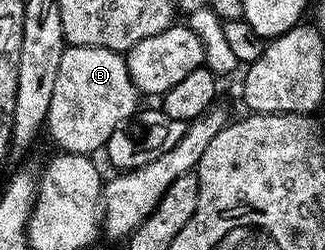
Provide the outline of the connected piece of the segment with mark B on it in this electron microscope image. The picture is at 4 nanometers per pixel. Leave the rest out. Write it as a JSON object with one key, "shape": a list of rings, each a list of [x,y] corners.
{"shape":[[[94,46],[65,47],[62,62],[58,65],[58,75],[54,81],[54,94],[50,98],[50,110],[46,121],[46,136],[49,136],[60,152],[73,152],[79,156],[96,154],[108,143],[110,134],[121,126],[127,125],[127,120],[137,115],[141,107],[141,93],[136,91],[134,82],[130,78],[128,61],[123,55],[109,48],[95,48]]]}

